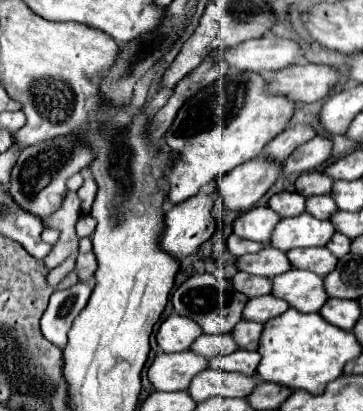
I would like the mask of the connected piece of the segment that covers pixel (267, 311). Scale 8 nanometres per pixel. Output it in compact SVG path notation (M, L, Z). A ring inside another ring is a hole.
M266 294L266 296L258 296L258 298L248 300L248 304L244 308L244 318L264 324L270 318L276 318L276 316L284 314L288 308L290 306L288 306L286 300L280 300L274 294Z

